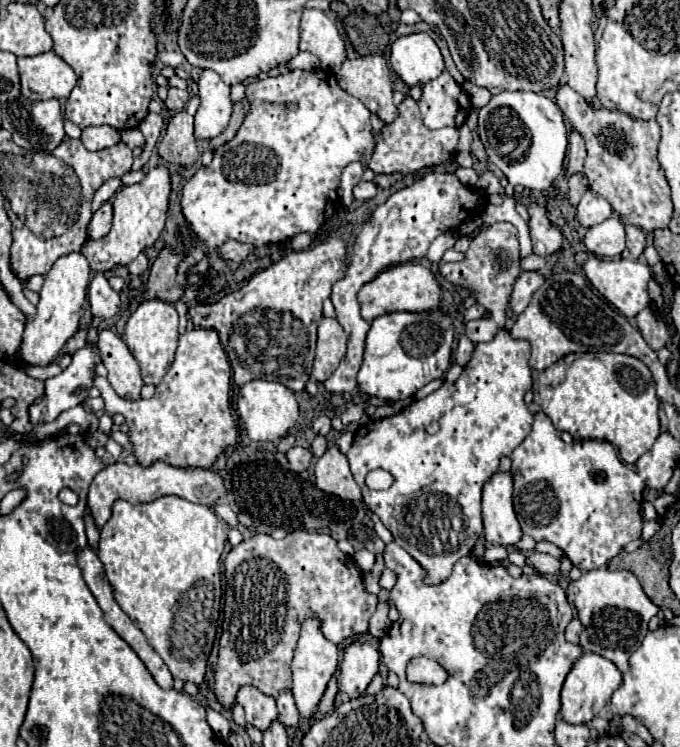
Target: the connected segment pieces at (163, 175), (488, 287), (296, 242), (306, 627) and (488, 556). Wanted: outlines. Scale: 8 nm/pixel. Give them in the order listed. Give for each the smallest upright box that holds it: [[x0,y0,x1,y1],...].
[[80,166,170,272],[440,222,520,344],[289,233,314,251],[292,618,338,718],[484,546,508,564]]

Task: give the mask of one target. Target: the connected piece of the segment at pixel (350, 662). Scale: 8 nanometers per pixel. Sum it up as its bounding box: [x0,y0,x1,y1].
[340,642,380,698]

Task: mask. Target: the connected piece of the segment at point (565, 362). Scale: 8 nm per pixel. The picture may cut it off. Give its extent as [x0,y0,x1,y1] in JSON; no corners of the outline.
[538,352,660,464]

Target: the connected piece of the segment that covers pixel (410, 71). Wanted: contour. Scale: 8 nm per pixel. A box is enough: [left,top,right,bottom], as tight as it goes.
[390,32,444,86]

